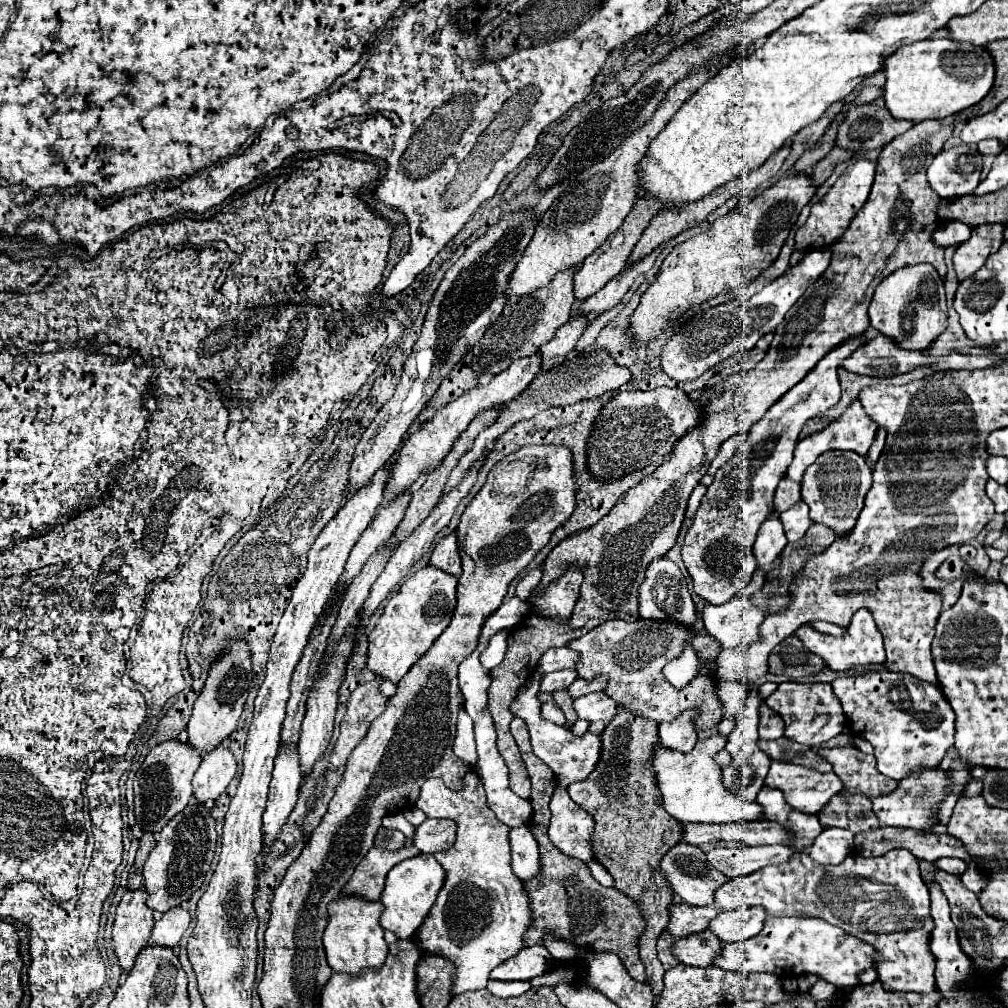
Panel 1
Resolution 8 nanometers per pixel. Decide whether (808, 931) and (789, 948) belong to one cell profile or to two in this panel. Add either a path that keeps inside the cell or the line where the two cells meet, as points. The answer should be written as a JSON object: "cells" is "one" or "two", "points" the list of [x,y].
{"cells":"one","points":[[804,938],[794,944]]}

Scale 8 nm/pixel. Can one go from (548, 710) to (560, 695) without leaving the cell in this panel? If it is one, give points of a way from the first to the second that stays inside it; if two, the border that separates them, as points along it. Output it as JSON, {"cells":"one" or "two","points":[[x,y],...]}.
{"cells":"two","points":[[553,698],[556,702],[556,705],[558,705],[558,707],[560,707],[560,709],[565,714],[565,726]]}

